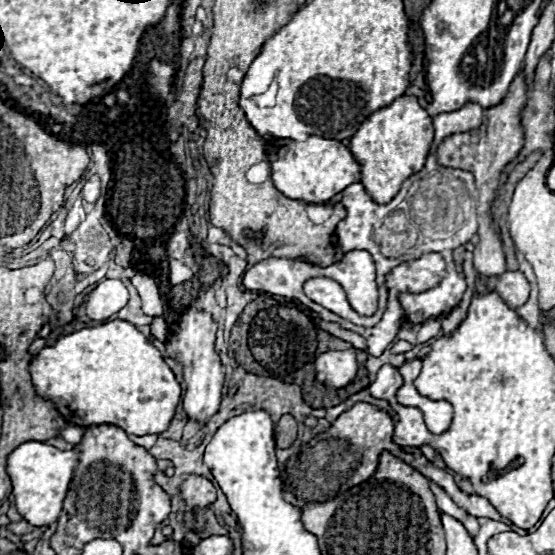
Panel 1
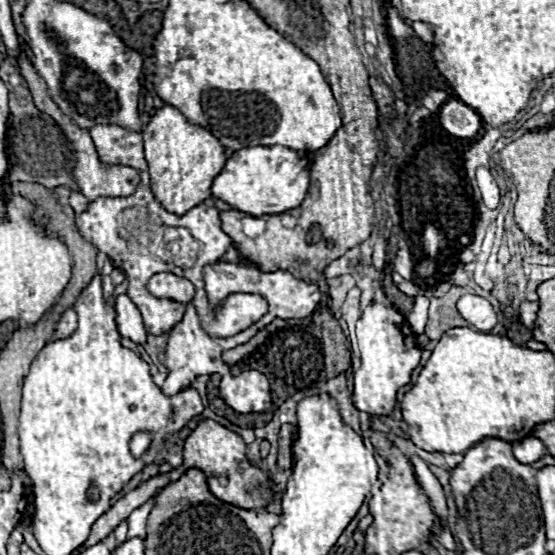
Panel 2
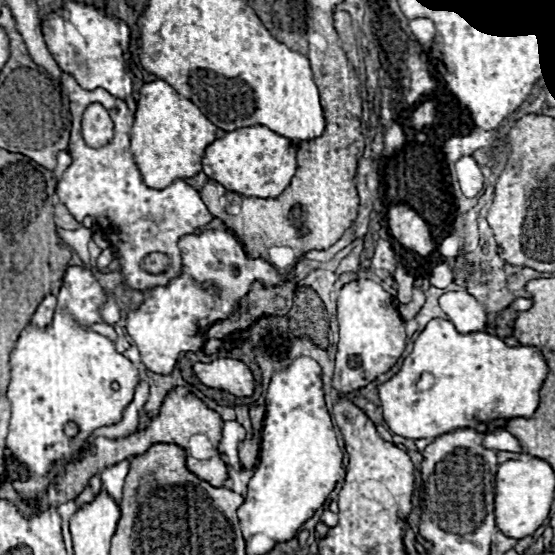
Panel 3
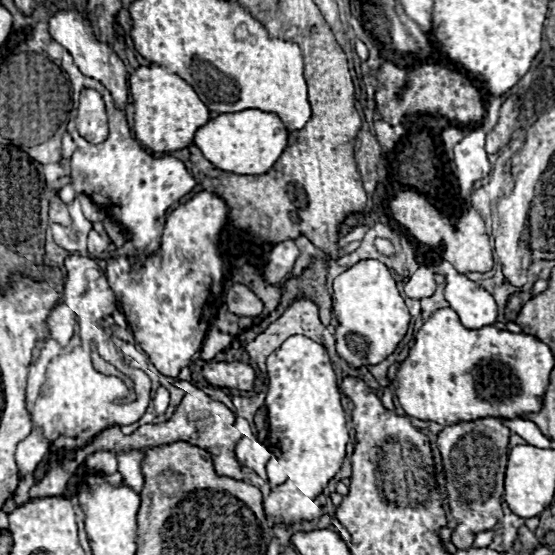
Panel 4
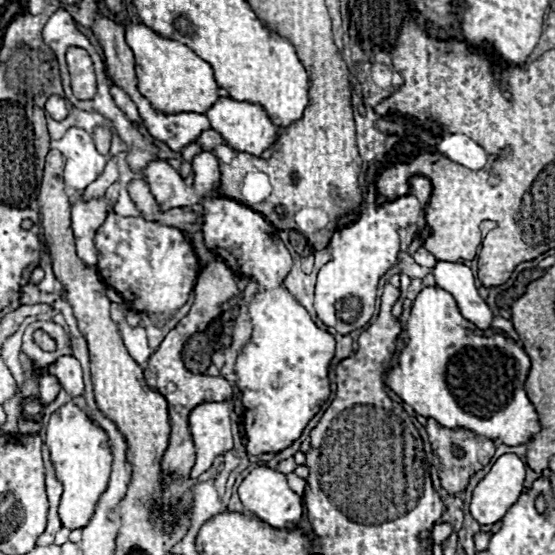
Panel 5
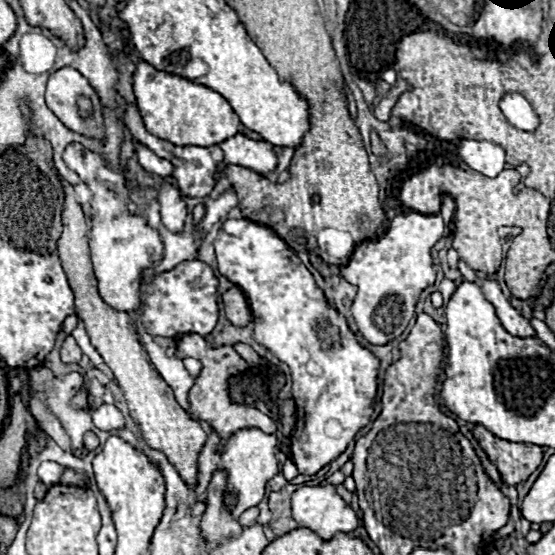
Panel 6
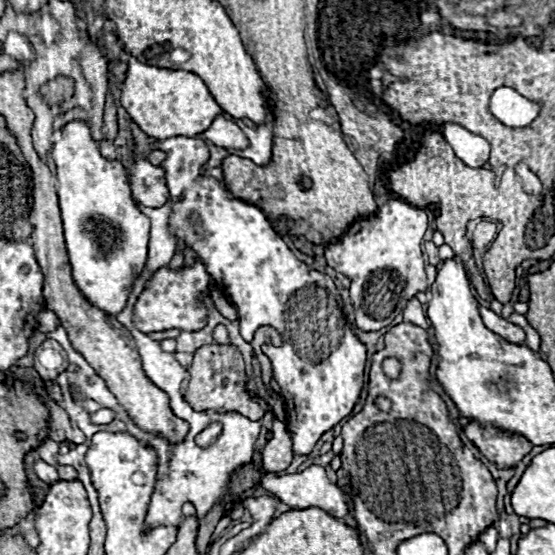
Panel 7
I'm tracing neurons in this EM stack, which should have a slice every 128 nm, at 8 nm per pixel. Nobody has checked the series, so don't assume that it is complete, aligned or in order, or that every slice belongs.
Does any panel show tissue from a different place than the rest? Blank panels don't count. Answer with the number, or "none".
none

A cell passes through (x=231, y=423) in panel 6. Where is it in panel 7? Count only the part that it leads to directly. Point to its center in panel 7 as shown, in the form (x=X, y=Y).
(x=207, y=392)

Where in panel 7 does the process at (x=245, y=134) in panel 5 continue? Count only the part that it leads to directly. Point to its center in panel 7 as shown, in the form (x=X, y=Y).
(x=224, y=133)

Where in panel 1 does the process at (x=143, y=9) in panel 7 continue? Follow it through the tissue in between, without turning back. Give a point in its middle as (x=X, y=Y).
(x=345, y=53)

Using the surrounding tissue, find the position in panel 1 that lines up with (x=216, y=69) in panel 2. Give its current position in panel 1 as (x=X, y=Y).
(x=358, y=51)

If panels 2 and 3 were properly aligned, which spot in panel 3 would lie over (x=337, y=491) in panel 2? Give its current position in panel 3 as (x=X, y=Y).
(x=311, y=482)

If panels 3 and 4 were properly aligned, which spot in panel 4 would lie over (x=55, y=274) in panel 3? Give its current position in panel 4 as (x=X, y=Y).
(x=58, y=272)

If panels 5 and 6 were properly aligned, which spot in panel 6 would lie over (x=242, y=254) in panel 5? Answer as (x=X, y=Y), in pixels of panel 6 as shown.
(x=270, y=285)

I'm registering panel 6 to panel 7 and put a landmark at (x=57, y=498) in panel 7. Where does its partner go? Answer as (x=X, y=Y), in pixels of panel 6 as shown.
(x=67, y=501)

